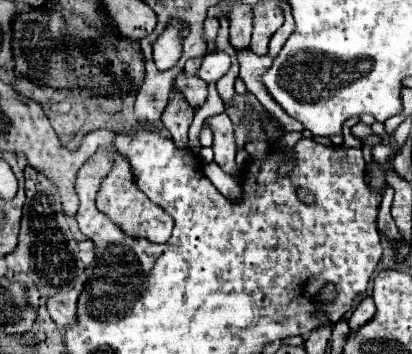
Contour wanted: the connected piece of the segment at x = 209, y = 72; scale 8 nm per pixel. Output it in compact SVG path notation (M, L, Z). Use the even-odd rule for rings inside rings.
M222 51L214 53L214 55L206 55L202 61L202 67L198 69L198 77L204 79L206 83L218 81L224 73L228 73L230 69L230 57Z

